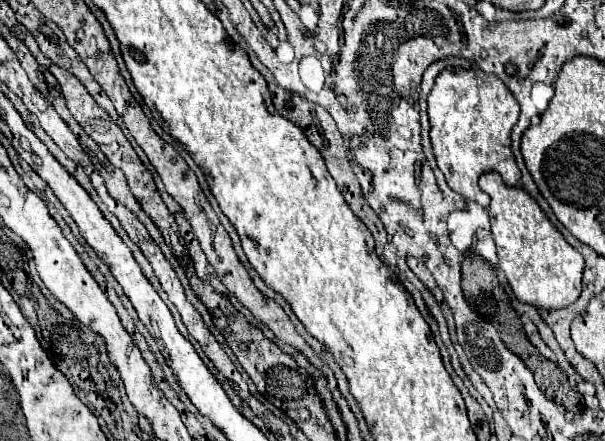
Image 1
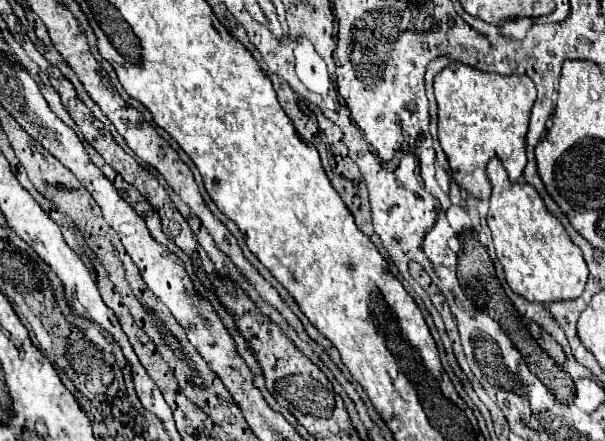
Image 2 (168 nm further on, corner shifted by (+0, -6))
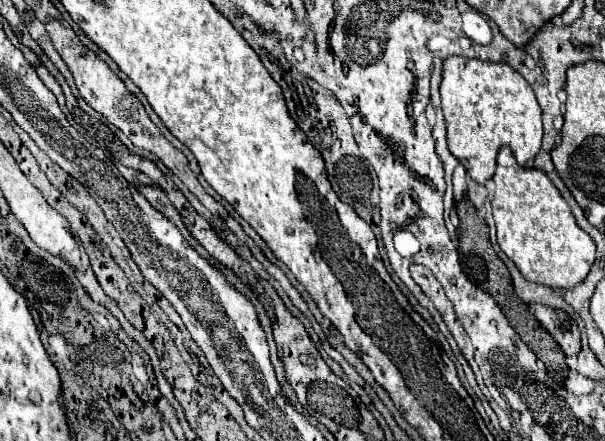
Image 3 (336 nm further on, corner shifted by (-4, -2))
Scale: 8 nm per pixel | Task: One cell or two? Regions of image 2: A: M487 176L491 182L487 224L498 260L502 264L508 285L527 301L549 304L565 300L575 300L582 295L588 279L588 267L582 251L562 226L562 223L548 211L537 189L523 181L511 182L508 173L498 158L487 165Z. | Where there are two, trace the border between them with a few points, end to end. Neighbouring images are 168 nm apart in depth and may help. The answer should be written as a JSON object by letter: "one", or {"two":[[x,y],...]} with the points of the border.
{"A":"one"}

